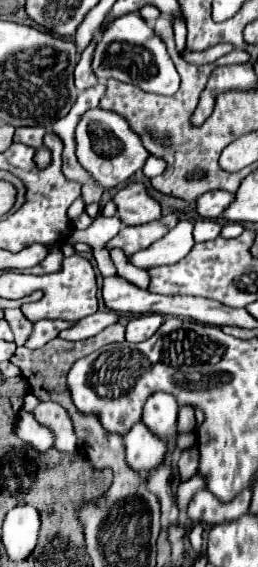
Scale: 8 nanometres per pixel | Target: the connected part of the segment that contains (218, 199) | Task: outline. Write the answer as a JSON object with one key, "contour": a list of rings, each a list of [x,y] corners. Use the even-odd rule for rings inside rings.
{"contour":[[[209,191],[203,193],[195,203],[195,211],[197,215],[201,215],[203,219],[217,219],[221,215],[221,211],[233,201],[233,193],[225,193],[225,191]]]}

